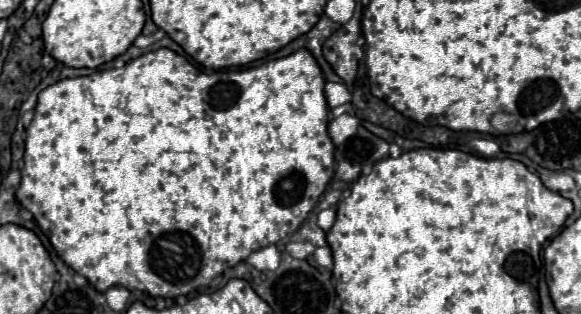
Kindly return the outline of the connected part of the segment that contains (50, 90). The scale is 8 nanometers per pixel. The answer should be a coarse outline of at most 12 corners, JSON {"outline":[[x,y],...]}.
{"outline":[[313,55],[41,91],[17,201],[97,291],[189,295],[335,171]]}

